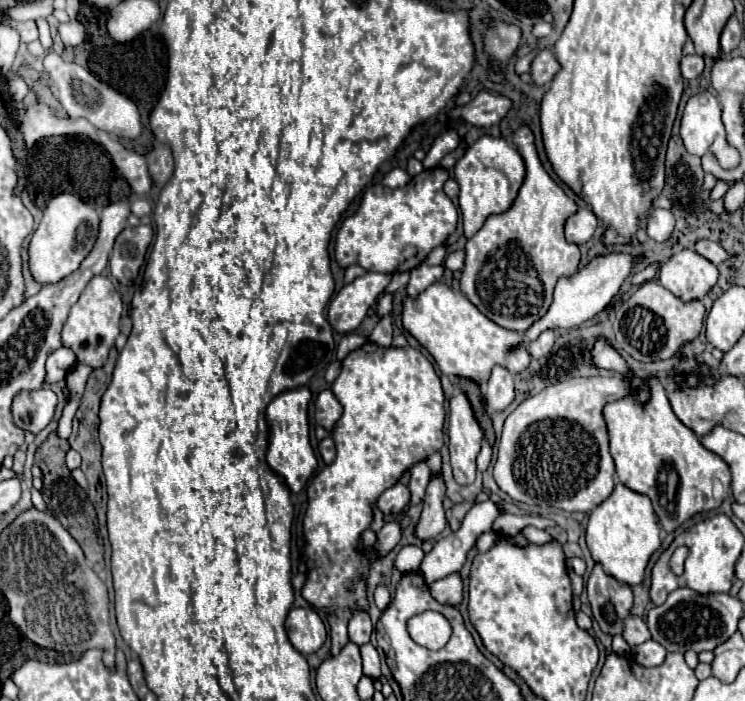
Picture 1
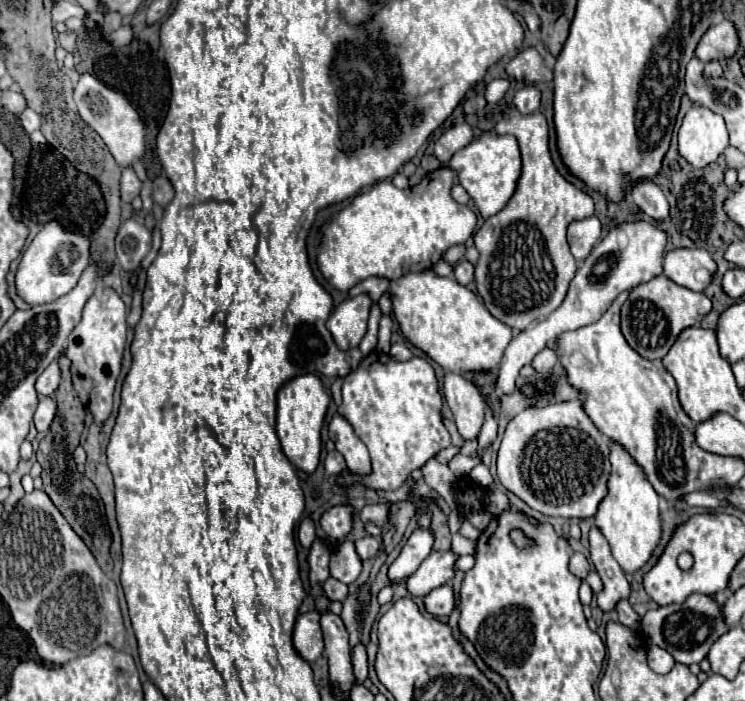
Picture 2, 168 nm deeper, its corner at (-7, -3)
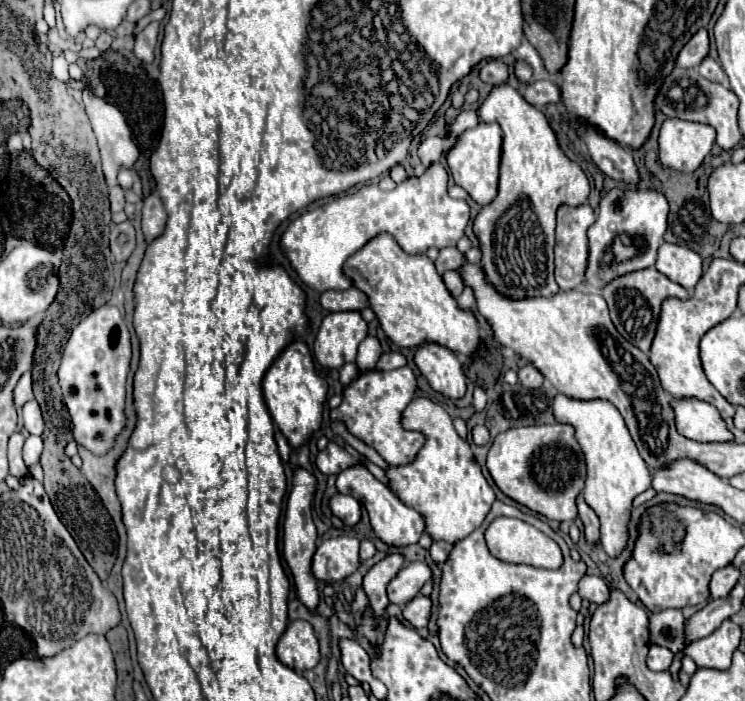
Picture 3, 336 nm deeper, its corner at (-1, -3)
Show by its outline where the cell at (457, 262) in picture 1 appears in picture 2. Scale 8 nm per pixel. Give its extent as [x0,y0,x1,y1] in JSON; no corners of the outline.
[454,261,474,285]

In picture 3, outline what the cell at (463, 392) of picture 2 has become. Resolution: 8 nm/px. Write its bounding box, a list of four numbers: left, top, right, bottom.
[414,343,466,401]

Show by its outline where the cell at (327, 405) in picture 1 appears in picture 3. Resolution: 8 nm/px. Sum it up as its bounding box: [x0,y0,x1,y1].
[336,463,426,545]

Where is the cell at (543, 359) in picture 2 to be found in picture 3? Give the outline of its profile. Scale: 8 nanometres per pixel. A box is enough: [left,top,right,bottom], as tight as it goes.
[518,363,544,389]

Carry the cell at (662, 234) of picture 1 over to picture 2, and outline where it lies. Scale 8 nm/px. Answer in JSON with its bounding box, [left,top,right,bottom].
[628,179,668,221]

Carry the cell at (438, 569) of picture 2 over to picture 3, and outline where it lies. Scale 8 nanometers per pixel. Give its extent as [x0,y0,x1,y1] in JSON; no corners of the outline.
[388,561,432,605]

